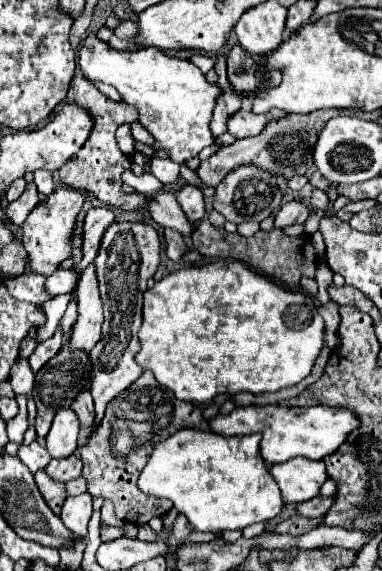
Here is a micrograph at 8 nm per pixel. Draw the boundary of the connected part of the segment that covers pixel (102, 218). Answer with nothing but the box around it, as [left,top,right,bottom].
[75,207,113,277]

